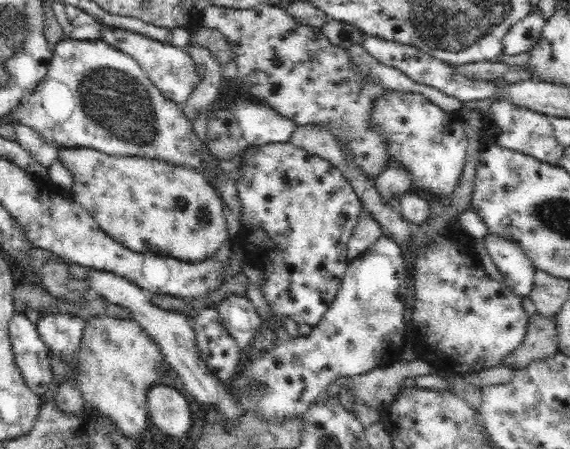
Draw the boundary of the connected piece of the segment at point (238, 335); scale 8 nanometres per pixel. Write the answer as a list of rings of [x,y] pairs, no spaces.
[[[233,295],[217,303],[217,311],[228,333],[241,350],[249,348],[260,331],[263,319],[247,297]]]

